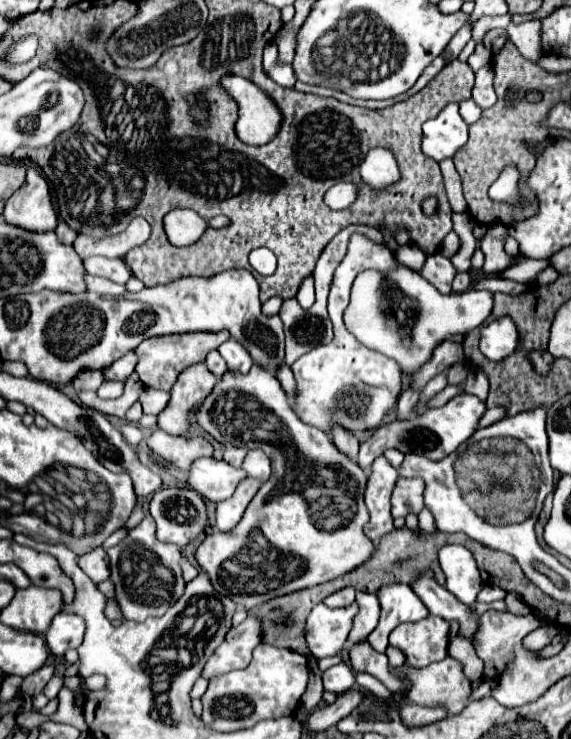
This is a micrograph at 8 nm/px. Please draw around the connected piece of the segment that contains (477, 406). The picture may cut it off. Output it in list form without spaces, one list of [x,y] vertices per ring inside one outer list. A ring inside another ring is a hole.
[[[463,392],[451,398],[445,406],[427,410],[421,418],[411,418],[407,422],[391,422],[391,424],[377,428],[373,436],[363,444],[363,456],[359,456],[357,462],[361,464],[365,472],[369,472],[369,466],[373,464],[373,460],[381,456],[387,448],[399,448],[403,452],[417,452],[417,454],[427,456],[429,460],[443,460],[445,456],[455,452],[457,446],[463,444],[477,430],[477,424],[481,416],[485,414],[485,410],[487,406],[483,400],[479,400],[473,394]]]

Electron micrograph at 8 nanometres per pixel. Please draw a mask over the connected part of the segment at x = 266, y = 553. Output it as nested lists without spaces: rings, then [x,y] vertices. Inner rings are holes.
[[[253,364],[247,374],[227,370],[213,388],[213,392],[197,408],[195,422],[223,446],[257,444],[257,448],[261,448],[273,464],[271,478],[249,502],[249,508],[245,510],[245,516],[241,518],[237,528],[227,534],[213,532],[197,548],[197,562],[209,574],[211,584],[217,592],[229,596],[233,602],[243,604],[249,610],[271,598],[285,596],[295,590],[317,586],[337,576],[343,576],[353,568],[361,566],[373,554],[373,542],[363,534],[363,526],[367,524],[367,508],[363,502],[367,484],[365,472],[355,460],[349,460],[345,454],[341,454],[323,430],[303,424],[297,418],[279,380],[273,374],[265,372],[265,368]],[[289,474],[297,476],[297,490],[303,490],[305,498],[301,496],[301,492],[287,488]],[[309,490],[321,490],[321,496],[309,500],[307,504]]]

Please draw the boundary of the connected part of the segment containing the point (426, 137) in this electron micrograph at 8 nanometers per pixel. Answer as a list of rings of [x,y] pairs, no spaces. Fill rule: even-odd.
[[[449,104],[433,120],[422,125],[421,148],[435,162],[453,158],[467,142],[467,124],[461,120],[459,104]]]

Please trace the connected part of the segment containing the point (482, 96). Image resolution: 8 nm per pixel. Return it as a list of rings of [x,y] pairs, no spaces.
[[[491,64],[477,70],[475,86],[473,86],[473,100],[481,110],[487,110],[497,102],[497,94],[493,90],[493,68],[491,68]]]

